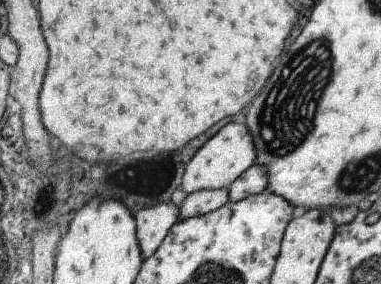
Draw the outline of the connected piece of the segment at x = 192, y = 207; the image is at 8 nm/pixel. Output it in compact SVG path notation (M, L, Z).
M227 189L225 190L199 190L185 196L179 206L179 216L177 220L185 220L195 216L203 216L221 208L228 203Z

